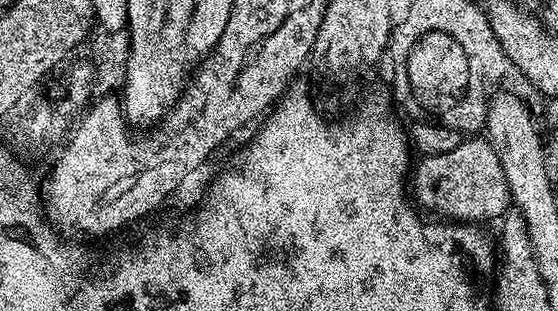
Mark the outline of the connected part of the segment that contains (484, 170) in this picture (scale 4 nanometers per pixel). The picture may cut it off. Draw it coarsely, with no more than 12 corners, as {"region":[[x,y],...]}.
{"region":[[487,138],[425,155],[410,179],[448,221],[499,220],[507,181]]}

